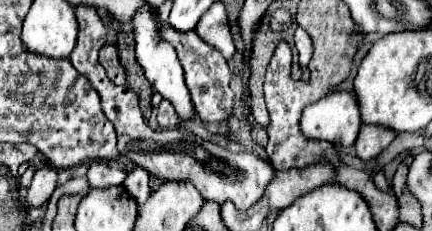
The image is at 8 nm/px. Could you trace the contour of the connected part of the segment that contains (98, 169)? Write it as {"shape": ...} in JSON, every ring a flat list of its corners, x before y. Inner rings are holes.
{"shape":[[90,163,88,167,88,185,90,187,98,187,98,189,108,189,108,187,120,187,126,179,126,171,110,167,106,163]]}

